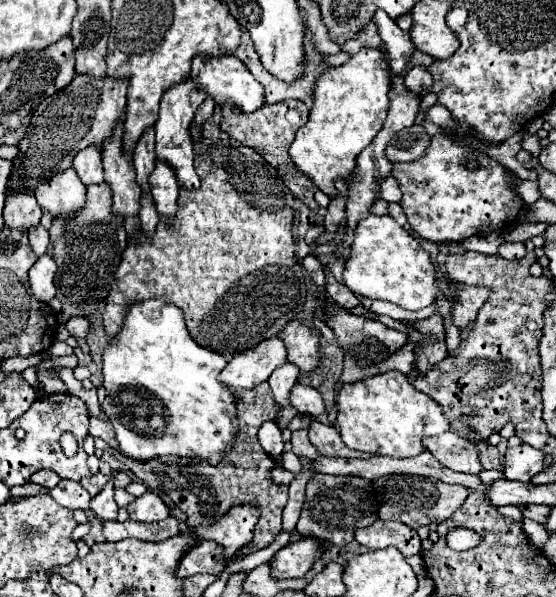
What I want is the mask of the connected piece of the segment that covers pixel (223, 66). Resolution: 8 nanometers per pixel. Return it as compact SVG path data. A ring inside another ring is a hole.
M194 56L192 58L192 82L208 92L216 100L216 104L232 102L244 112L252 112L256 108L264 106L264 88L262 84L248 72L248 68L236 58L236 56L212 56L212 58L202 58Z

